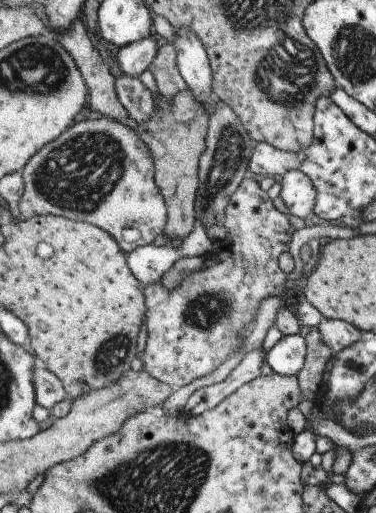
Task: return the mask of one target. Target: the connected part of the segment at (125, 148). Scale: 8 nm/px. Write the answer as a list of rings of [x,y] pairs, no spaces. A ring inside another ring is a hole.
[[[108,116],[81,118],[58,139],[43,147],[22,169],[25,192],[20,212],[25,220],[36,216],[59,215],[79,222],[90,222],[105,229],[128,253],[147,246],[166,228],[169,213],[167,201],[155,182],[155,161],[149,145],[120,120]]]

